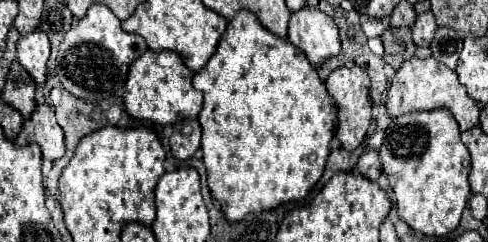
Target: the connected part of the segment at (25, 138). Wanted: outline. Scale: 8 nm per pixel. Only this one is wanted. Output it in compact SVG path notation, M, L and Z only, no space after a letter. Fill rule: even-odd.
M41 103L35 107L33 115L23 121L21 129L21 143L39 143L43 151L43 159L55 161L65 155L65 143L63 143L63 129L59 127L55 119L55 109L47 103Z

